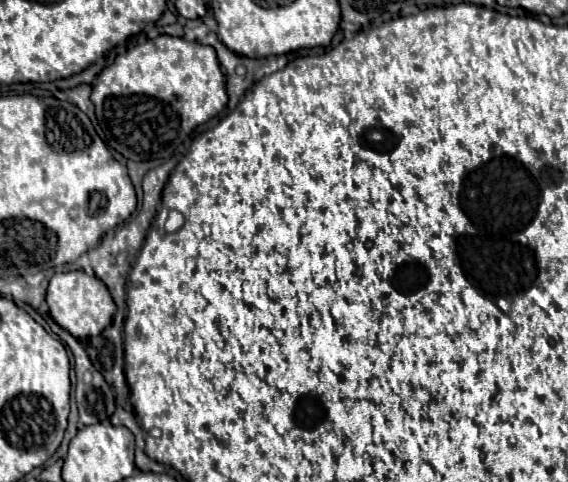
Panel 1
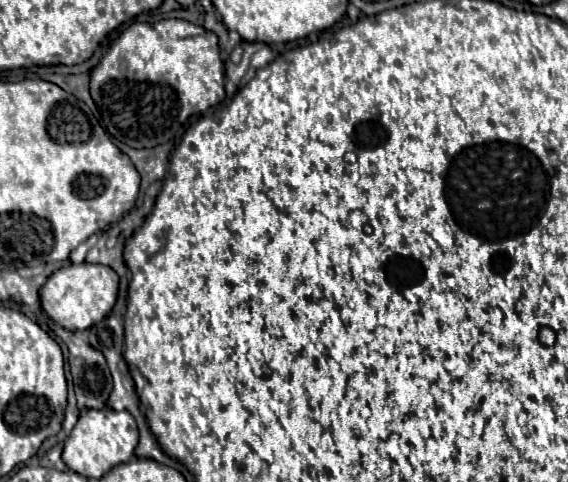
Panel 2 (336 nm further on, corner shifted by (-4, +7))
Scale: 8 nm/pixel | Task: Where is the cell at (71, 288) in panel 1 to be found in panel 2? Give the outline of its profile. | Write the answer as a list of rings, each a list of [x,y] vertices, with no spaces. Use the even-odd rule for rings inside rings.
[[[87,262],[69,264],[49,276],[41,288],[41,306],[57,326],[63,326],[67,330],[85,330],[101,322],[111,312],[117,300],[117,286],[119,276],[109,266]]]

